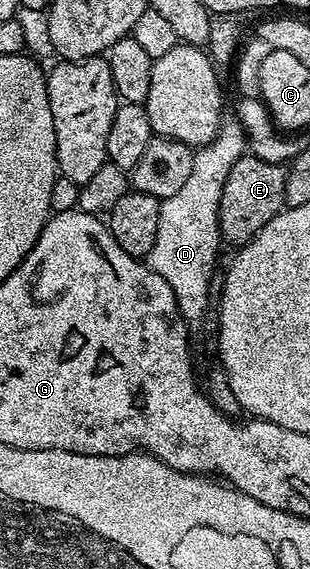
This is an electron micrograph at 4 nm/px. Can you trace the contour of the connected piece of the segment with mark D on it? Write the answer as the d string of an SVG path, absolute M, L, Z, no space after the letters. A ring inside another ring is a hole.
M230 120L218 130L208 144L193 154L190 178L180 191L161 201L155 246L145 258L146 264L167 280L175 292L180 315L189 327L190 336L197 336L209 311L209 284L217 265L217 252L223 246L219 227L219 199L231 167L246 152L246 137L238 120ZM217 265L217 266L216 266Z

